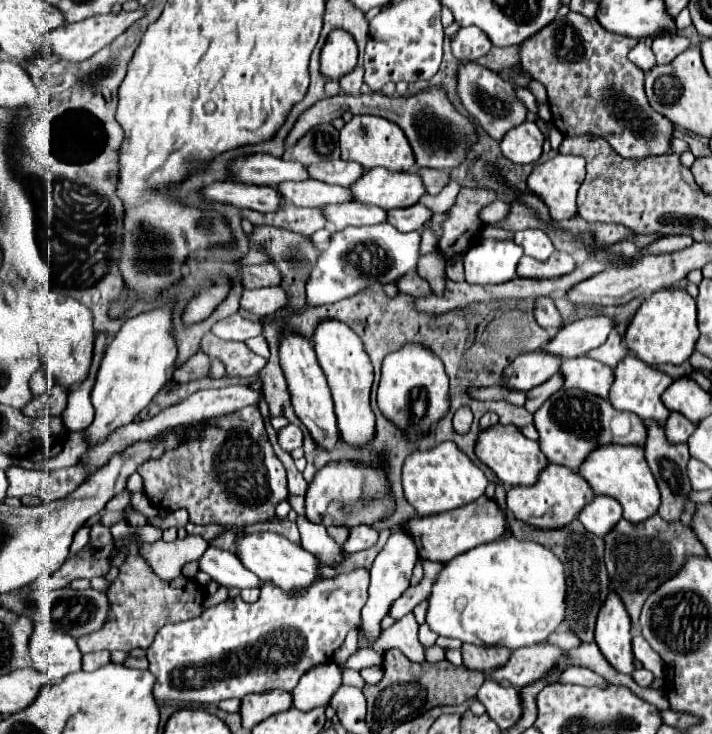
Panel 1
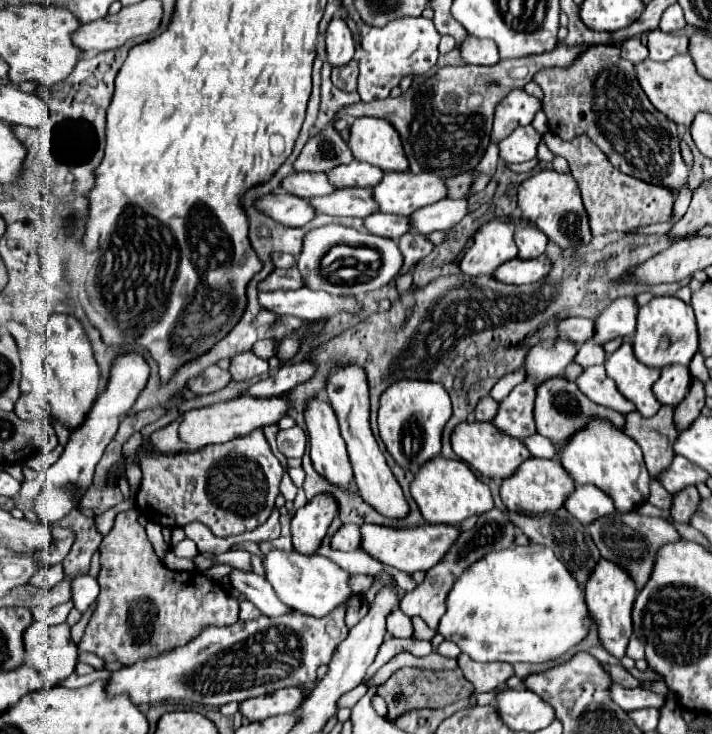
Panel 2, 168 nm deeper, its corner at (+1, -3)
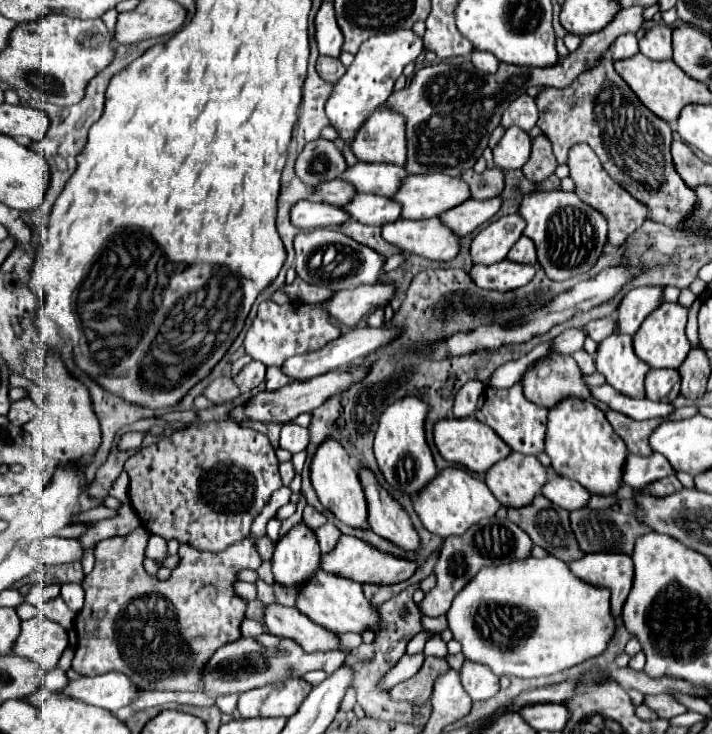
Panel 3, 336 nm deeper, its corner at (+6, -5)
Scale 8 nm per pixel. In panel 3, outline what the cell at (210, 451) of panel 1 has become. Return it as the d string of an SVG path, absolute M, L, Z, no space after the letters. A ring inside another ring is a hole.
M228 421L192 423L184 431L174 431L158 443L142 447L138 453L134 453L126 461L124 471L130 477L128 497L140 517L142 527L164 537L166 541L178 539L180 543L190 543L202 551L222 551L230 543L248 537L252 521L260 515L270 495L282 485L278 459L270 441L254 429Z

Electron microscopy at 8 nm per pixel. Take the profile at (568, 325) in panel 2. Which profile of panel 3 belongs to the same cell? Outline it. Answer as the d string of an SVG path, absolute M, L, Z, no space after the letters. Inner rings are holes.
M604 317L604 319L598 319L598 321L590 321L588 325L582 327L586 331L586 335L590 339L594 339L596 343L600 343L604 337L612 335L616 329L614 329L614 319L612 317Z

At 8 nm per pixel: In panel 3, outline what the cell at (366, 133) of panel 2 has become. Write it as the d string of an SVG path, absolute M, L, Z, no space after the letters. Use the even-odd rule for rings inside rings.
M374 111L358 129L352 151L364 163L406 163L406 135L404 119L398 113Z

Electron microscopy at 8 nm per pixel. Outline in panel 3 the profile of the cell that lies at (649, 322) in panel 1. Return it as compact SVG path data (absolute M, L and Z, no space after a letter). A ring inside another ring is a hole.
M662 303L658 309L654 309L644 319L638 333L634 335L634 351L636 351L636 355L654 369L660 369L660 367L678 369L682 365L682 361L686 359L688 351L690 351L690 343L688 343L686 333L684 333L686 319L688 319L686 315L688 315L688 311L680 303Z

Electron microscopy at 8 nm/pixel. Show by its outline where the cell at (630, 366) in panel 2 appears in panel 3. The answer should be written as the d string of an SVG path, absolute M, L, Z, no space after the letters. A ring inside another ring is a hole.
M612 333L600 341L594 361L598 373L602 373L606 383L616 391L632 399L644 397L644 379L650 367L634 355L630 335Z

